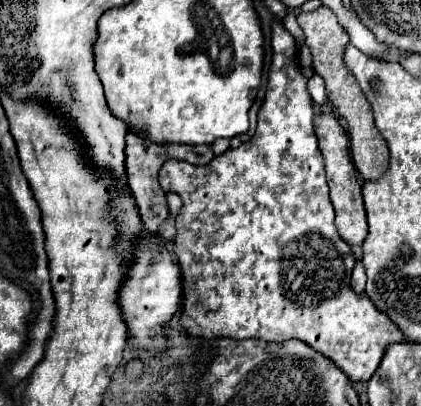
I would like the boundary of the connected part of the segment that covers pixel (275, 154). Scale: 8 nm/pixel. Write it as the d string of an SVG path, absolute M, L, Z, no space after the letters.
M279 17L273 21L271 47L273 59L267 91L257 115L257 131L251 141L213 157L213 161L203 167L171 159L159 171L163 191L177 193L183 201L175 237L175 255L185 285L181 327L189 335L203 339L231 337L267 339L277 343L301 339L319 353L331 357L351 381L365 383L379 367L387 345L403 341L403 335L365 295L357 295L349 287L355 257L333 223L335 213L329 201L329 185L313 123L313 99L307 91L307 77L301 73L297 41L283 27Z

